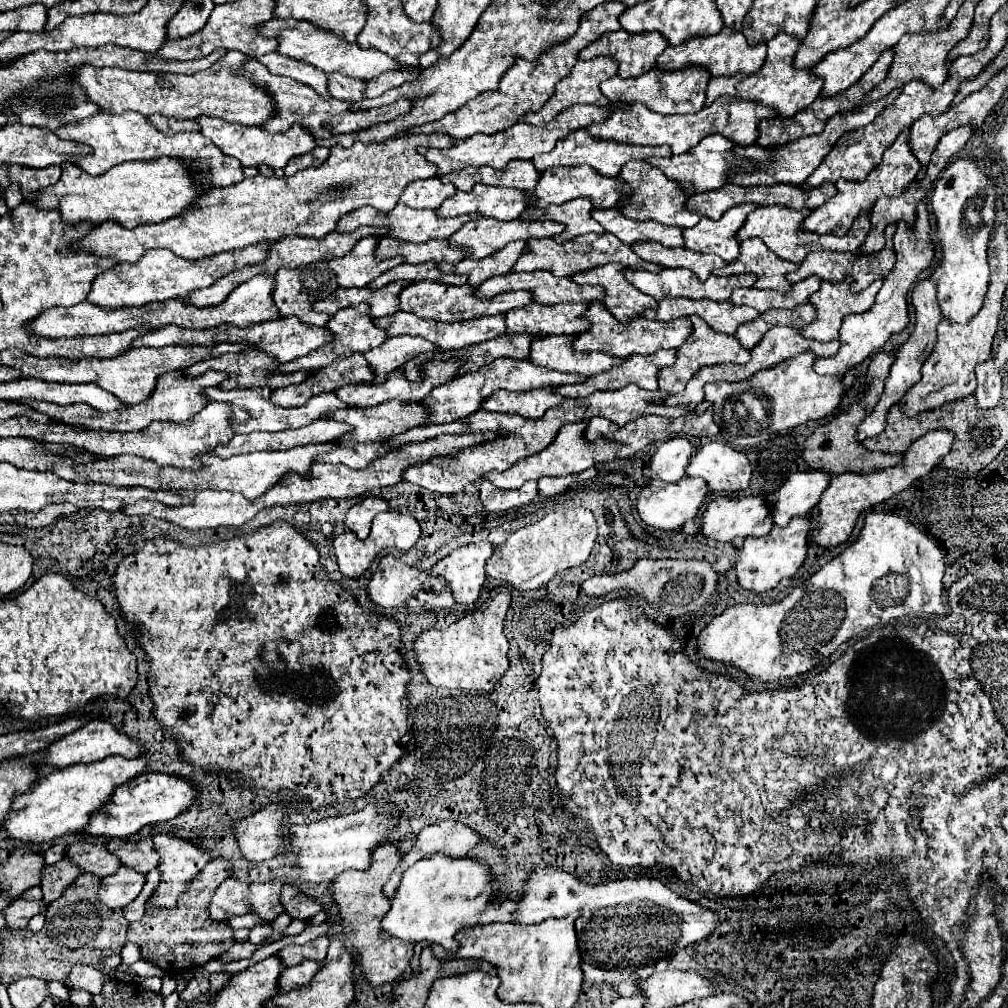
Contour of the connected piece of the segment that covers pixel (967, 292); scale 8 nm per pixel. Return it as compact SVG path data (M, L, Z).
M975 160L951 162L941 172L931 194L929 212L935 216L935 236L943 268L943 276L937 280L937 302L941 314L957 326L965 326L983 306L989 282L987 244L995 222L995 198L997 188L993 180L985 172L979 172Z

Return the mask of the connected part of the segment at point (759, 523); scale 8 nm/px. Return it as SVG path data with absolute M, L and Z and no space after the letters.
M717 496L713 498L703 514L699 516L699 534L713 538L717 542L729 542L729 544L739 544L741 540L749 536L765 536L773 528L773 522L769 518L769 510L765 506L763 496L743 496L743 498L727 498L727 496Z

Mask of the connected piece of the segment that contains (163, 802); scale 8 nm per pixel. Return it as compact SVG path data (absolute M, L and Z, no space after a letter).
M143 772L133 780L129 780L127 784L117 786L111 798L97 812L91 814L91 820L87 822L83 832L91 836L119 836L119 838L133 836L147 824L157 824L179 816L195 802L195 796L197 796L195 788L189 786L189 782L181 782L181 778Z

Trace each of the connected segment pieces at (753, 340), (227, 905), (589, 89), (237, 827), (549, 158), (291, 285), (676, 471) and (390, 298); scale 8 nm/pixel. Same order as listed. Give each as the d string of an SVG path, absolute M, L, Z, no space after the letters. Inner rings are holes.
M757 318L757 322L747 322L747 326L741 326L741 330L737 330L735 336L747 350L751 350L761 342L767 330L769 330L769 324L763 318Z
M227 878L213 894L209 902L209 918L217 922L225 922L231 916L247 914L249 904L245 902L245 894L249 894L249 882Z
M597 56L597 58L593 58L593 60L579 60L579 62L573 66L573 70L571 70L569 78L565 78L565 80L557 82L555 92L553 92L553 96L549 98L549 102L547 102L547 104L545 104L539 112L529 112L529 114L525 114L525 118L521 118L521 120L523 120L523 122L527 122L527 124L545 126L545 124L547 124L547 122L551 122L557 114L561 114L563 110L567 110L567 108L571 108L571 106L575 106L575 104L609 106L609 100L601 94L599 84L601 84L603 80L607 80L607 78L615 76L615 74L617 74L617 66L615 66L615 62L613 62L611 58Z
M269 804L263 810L241 818L233 824L233 836L245 860L261 864L273 858L285 846L287 828L283 828L283 814L291 812L293 804Z
M577 130L577 132L569 134L569 138L563 138L561 142L557 142L557 146L549 154L539 154L531 162L537 166L539 172L545 172L547 168L557 168L557 166L589 164L599 174L615 178L621 172L621 168L623 168L625 162L629 162L629 160L647 160L651 156L673 156L673 152L671 152L669 146L635 146L635 144L623 144L623 142L615 142L615 140L595 138L595 136L587 134L585 130Z
M311 262L305 268L281 268L277 272L273 300L275 300L281 316L293 316L293 314L297 314L299 318L303 318L303 322L309 322L311 326L325 326L333 316L331 314L319 314L319 312L315 312L313 304L317 300L325 300L337 288L339 288L337 276L333 274L333 270L329 270L327 262ZM309 296L311 296L311 304L309 304Z
M671 438L659 446L651 458L651 472L663 482L677 482L685 476L685 468L691 460L693 446L685 438Z
M397 280L381 290L375 290L373 292L373 298L369 300L369 310L373 314L373 318L379 318L379 316L391 316L395 312L399 312L399 294L401 290L405 290L411 282L407 280Z

